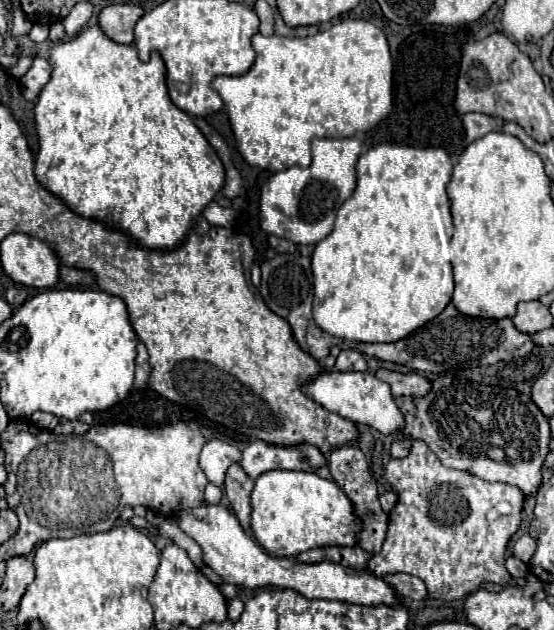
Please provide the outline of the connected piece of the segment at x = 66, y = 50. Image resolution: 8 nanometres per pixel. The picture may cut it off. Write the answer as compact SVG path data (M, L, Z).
M91 25L91 27L85 27L83 31L79 31L69 41L53 43L53 47L49 49L49 63L53 67L51 79L41 89L41 93L37 97L37 103L35 103L35 109L33 109L35 129L37 129L37 137L39 137L39 155L37 155L37 161L35 161L37 179L43 183L45 189L49 189L53 195L63 199L77 215L83 215L83 217L89 217L89 219L99 219L99 221L107 223L107 227L121 229L127 235L131 235L141 247L173 249L175 245L179 245L185 239L185 235L189 233L189 229L191 229L189 225L193 225L193 221L201 215L203 207L209 201L213 201L217 197L217 193L221 191L223 181L225 181L225 171L223 171L221 159L217 157L215 149L207 143L207 139L197 129L193 119L185 111L181 111L179 107L175 107L171 103L169 93L167 93L167 83L165 83L167 67L165 67L163 57L155 51L151 53L148 62L141 62L137 57L137 49L133 45L115 43L113 39L109 39L105 35L105 31L99 25Z

